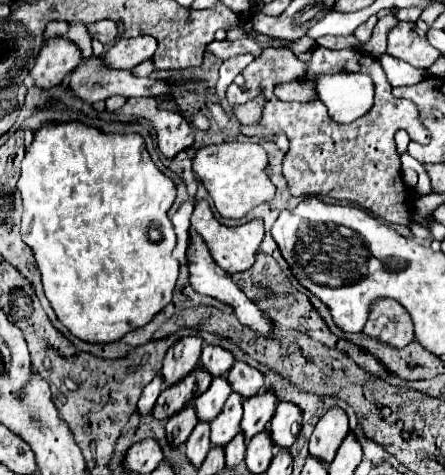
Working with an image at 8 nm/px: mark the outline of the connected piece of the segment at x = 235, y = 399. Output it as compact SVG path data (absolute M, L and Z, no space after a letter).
M231 394L223 406L223 412L211 422L211 444L213 446L225 446L239 432L239 422L243 416L241 402L243 398Z

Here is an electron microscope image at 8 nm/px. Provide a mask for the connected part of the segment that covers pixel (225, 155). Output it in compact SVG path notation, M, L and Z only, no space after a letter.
M221 142L203 146L193 158L193 172L203 180L217 212L223 218L241 218L253 206L263 204L275 196L275 186L267 172L267 152L255 142Z

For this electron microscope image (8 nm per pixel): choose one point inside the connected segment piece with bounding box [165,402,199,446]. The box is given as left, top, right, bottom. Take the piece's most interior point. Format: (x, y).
(179, 427)

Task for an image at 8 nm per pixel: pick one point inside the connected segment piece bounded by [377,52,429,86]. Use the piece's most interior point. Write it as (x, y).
(399, 73)

